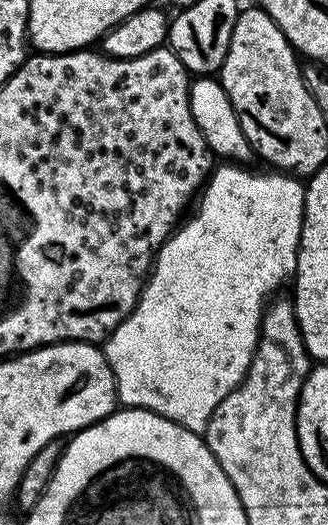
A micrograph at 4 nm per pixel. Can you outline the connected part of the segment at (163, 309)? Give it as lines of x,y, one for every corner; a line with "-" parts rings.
223,163
210,174
205,188
201,193
201,200
198,202
199,210
195,218
182,227
176,228
175,232
168,237
167,242
160,247
153,262
153,268
148,276
147,284
143,287
143,293
135,304
135,311
130,317
126,317
121,324
112,331
105,342
107,361
111,364
111,370
115,376
115,391
120,406
131,409
144,409
150,413
160,413
175,421
181,427
189,431
202,434
207,427
207,420
215,414
218,395
226,395
236,389
245,379
245,375
251,367
251,358
255,346
259,344
261,326
265,306
268,304
270,295
274,289
283,285
283,280
294,278
297,267
297,255
299,254
299,240
303,230
303,208
305,199
303,191
304,182
295,175
284,175
279,171
267,171
271,173
250,173
247,167
240,167
235,163

